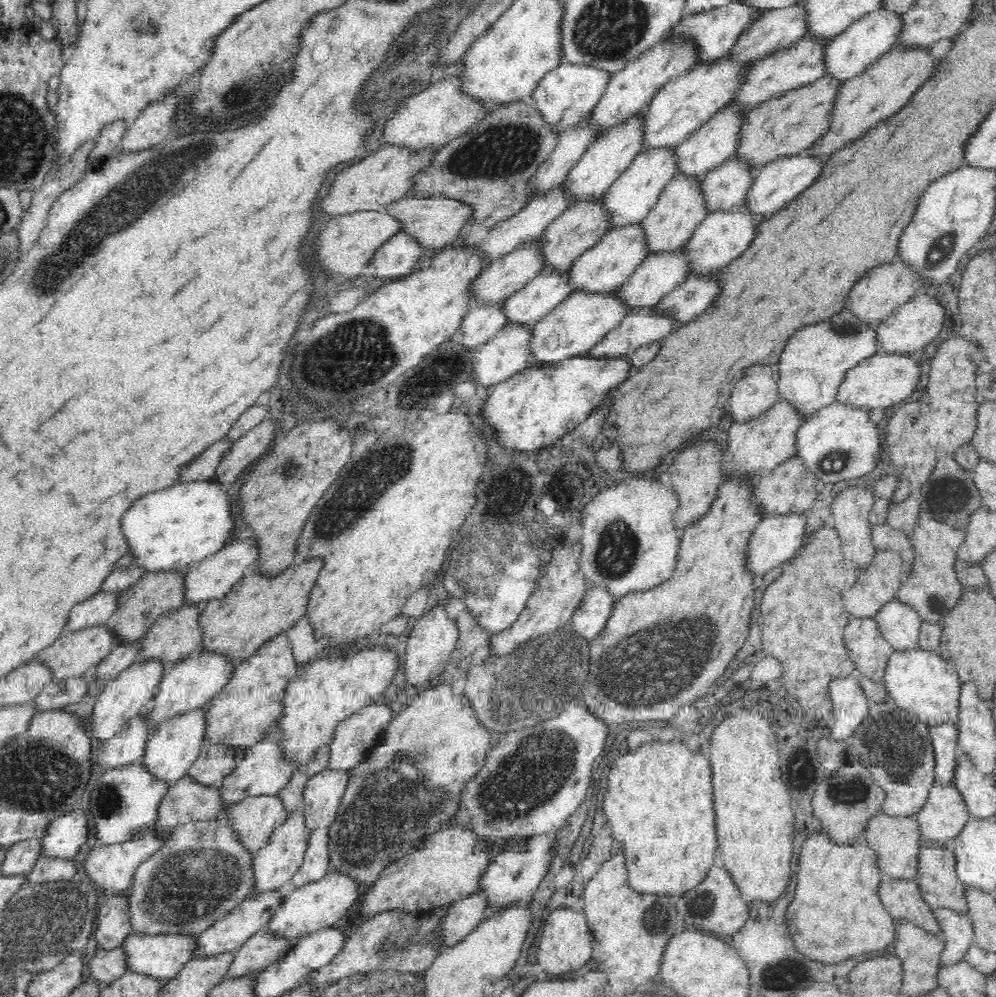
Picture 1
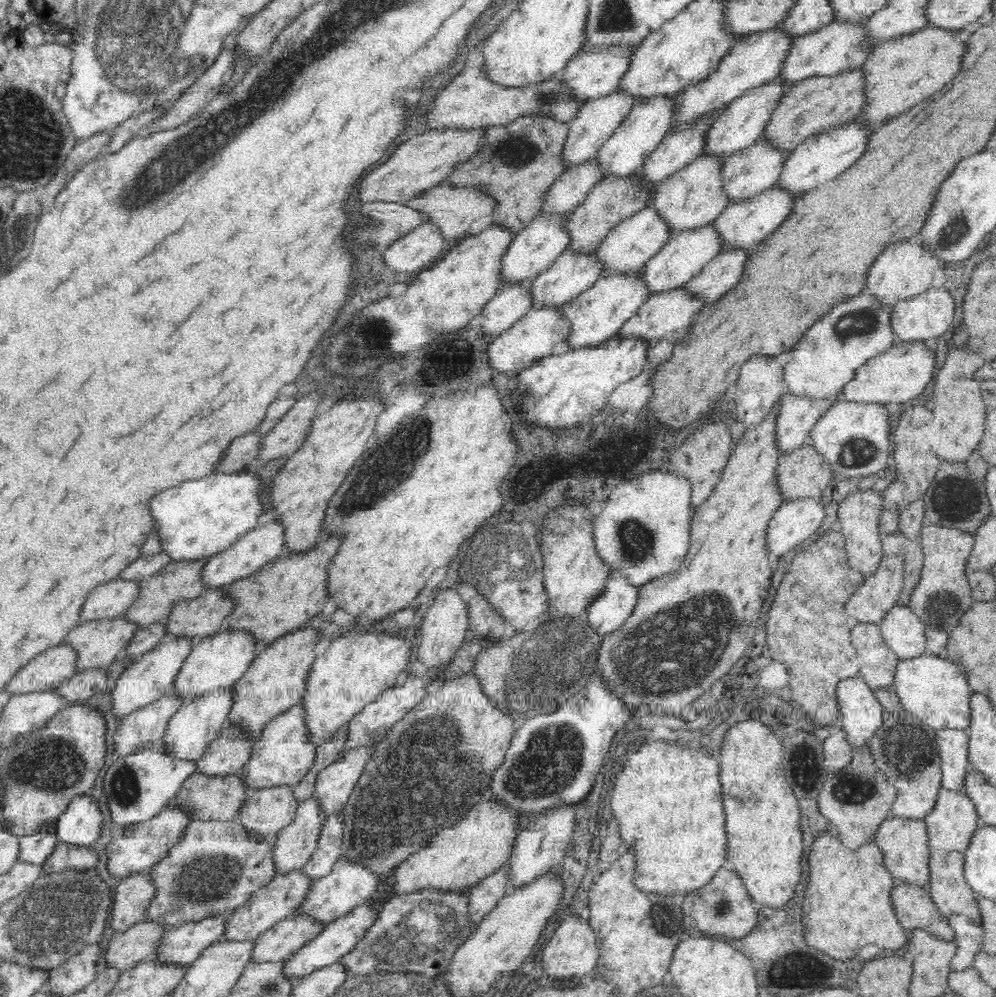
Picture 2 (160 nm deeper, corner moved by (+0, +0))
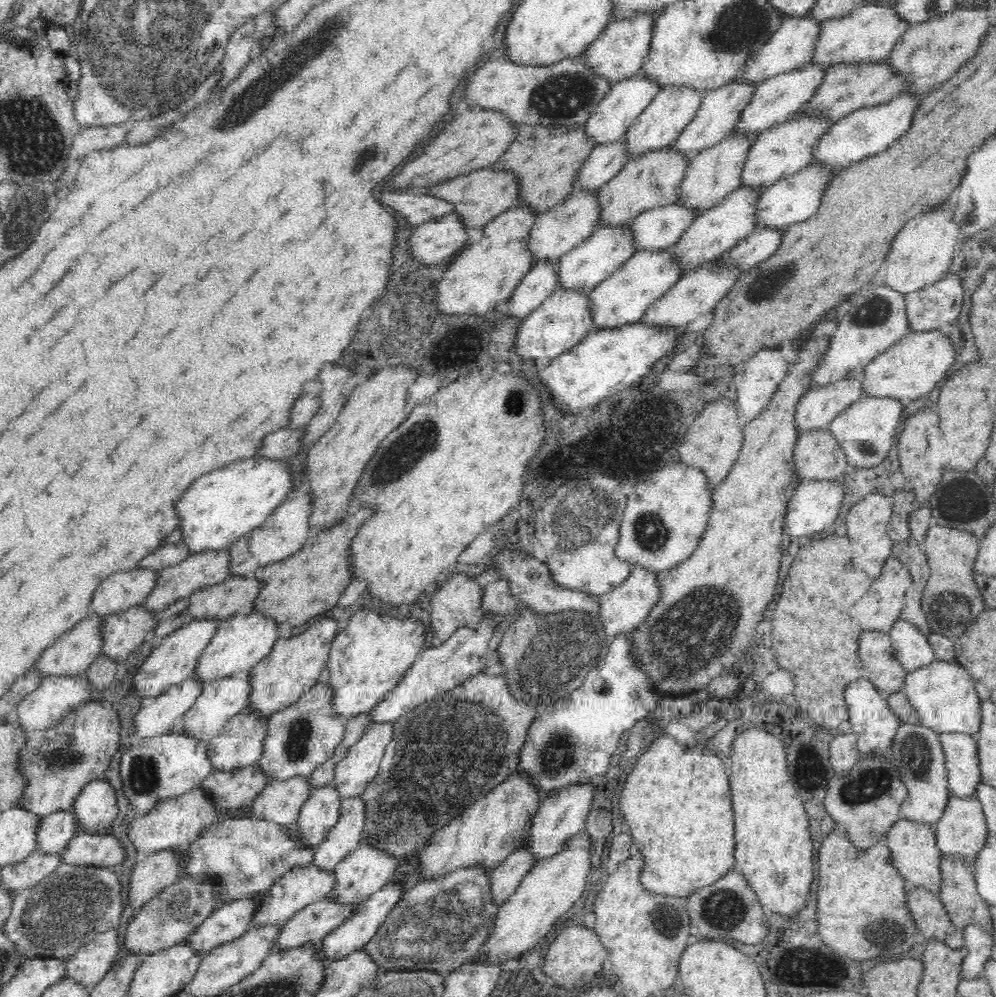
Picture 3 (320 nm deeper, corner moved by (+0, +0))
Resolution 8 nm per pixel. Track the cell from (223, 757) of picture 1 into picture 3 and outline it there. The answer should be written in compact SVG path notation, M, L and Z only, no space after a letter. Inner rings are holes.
M242 712L230 720L226 732L206 742L207 759L216 771L232 771L254 766L261 758L268 718Z

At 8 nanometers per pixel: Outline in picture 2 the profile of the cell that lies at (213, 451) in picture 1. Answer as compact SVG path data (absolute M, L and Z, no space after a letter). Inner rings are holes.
M238 436L234 438L228 448L224 450L222 458L218 460L218 464L214 466L216 474L232 474L238 471L246 470L246 466L250 466L255 455L258 454L260 436Z

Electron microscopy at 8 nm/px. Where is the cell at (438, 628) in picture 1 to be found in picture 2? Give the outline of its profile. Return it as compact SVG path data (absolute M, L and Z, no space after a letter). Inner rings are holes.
M453 587L437 590L434 599L420 624L420 644L416 648L418 661L429 670L448 665L463 646L464 636L469 629L467 603Z

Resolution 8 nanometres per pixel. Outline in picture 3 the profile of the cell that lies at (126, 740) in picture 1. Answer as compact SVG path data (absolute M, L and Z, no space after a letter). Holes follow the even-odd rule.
M189 677L162 695L145 701L134 716L134 740L164 736L167 729L176 726L181 715L192 708L202 685Z

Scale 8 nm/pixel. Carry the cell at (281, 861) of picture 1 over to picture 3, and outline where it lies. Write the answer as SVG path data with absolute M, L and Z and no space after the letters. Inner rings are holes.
M326 786L314 789L300 807L298 820L292 827L293 841L301 848L313 850L325 840L327 832L336 824L339 815L339 804L342 798L338 796L334 786Z

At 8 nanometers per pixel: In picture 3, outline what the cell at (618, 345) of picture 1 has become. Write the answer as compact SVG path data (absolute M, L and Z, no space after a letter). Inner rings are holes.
M716 259L706 262L698 266L692 274L679 278L667 291L664 291L659 300L648 306L648 310L639 318L639 323L660 329L677 328L686 326L702 314L710 314L740 276L735 270L719 270L715 266L716 263Z

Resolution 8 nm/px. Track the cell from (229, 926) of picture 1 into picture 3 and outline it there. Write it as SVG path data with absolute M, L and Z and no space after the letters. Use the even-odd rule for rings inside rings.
M311 863L296 865L292 867L284 876L281 876L267 891L264 891L258 898L255 911L250 919L250 926L259 928L260 926L282 926L293 914L300 909L314 902L325 900L329 891L333 887L334 877L332 872L318 870Z

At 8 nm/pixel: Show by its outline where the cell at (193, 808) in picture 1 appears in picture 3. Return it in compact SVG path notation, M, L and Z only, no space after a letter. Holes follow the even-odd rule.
M256 766L232 771L212 771L198 788L204 791L218 816L235 813L241 806L249 807L269 780Z

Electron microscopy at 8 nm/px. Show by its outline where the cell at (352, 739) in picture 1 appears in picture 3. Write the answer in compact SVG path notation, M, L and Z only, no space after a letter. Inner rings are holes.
M481 616L480 627L474 631L469 627L456 630L447 642L430 647L420 652L416 661L400 679L400 682L384 695L384 698L368 713L367 719L374 724L394 724L400 717L414 710L423 702L432 700L440 693L460 686L464 679L478 674L505 674L503 666L498 662L497 649L490 649L490 641L498 640L494 636L497 623L491 616Z

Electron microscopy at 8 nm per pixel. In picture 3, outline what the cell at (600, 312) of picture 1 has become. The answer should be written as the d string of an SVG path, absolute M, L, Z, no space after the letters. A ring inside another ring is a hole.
M669 249L630 255L611 275L587 292L591 330L612 330L639 322L639 318L659 300L679 278Z

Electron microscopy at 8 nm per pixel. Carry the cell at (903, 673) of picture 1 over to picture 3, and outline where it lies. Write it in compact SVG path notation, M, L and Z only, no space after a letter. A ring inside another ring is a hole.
M935 660L919 667L908 671L902 688L919 722L937 733L959 732L974 736L980 728L980 698L970 674L957 662Z

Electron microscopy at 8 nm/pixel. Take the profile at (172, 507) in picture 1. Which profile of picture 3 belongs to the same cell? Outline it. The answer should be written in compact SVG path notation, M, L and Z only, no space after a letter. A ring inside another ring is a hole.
M242 460L196 478L174 502L181 544L190 555L225 550L239 536L260 526L292 492L292 466L288 460Z

